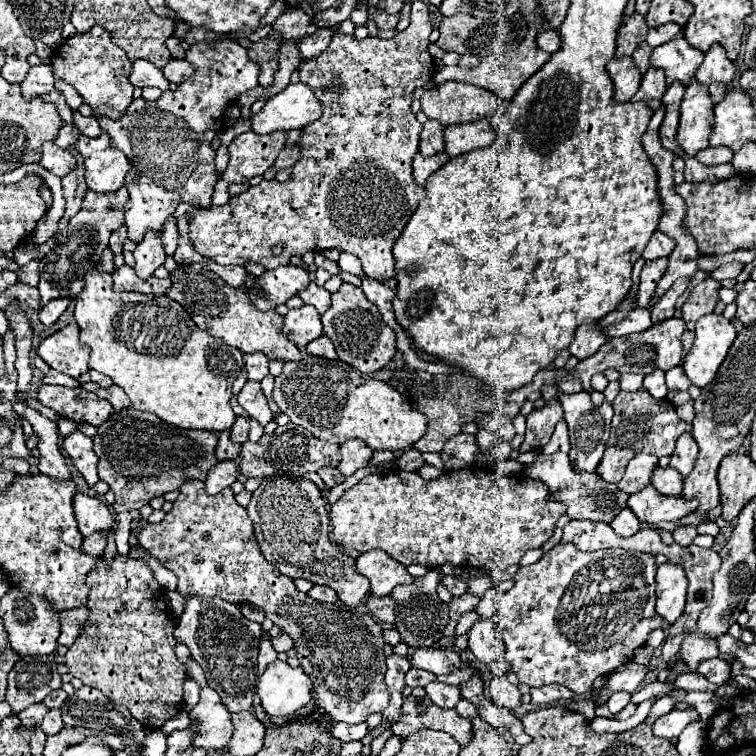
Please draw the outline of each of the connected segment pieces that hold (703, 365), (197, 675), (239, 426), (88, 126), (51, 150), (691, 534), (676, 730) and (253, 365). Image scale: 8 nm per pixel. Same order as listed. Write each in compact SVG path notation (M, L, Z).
M711 312L697 320L695 342L683 362L683 370L691 384L703 388L715 378L735 338L737 330L733 322L721 314Z
M192 657L189 658L186 666L192 678L197 682L197 684L199 684L199 686L201 686L201 688L207 686L207 678L203 669L195 662L195 660L193 660Z
M237 416L233 428L231 428L231 440L241 444L247 440L247 420L243 416Z
M75 112L73 114L73 124L79 128L79 132L81 134L85 134L85 136L99 136L101 134L101 126L99 126L99 122L97 122L97 118L95 116L83 116L81 112Z
M43 142L39 164L49 172L53 172L55 176L63 178L75 166L75 158L67 150L55 146L53 142Z
M681 526L681 528L673 530L673 538L675 538L675 542L677 542L679 546L683 546L683 548L691 546L695 536L697 536L697 530L695 530L695 526Z
M671 710L669 714L657 718L657 722L653 724L653 734L661 736L661 738L675 738L683 732L683 728L689 722L697 720L697 712L679 712L679 710Z
M253 352L245 356L245 366L247 366L247 378L249 380L263 380L269 374L267 368L267 356L261 352Z

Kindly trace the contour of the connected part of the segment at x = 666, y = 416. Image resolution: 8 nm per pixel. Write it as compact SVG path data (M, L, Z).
M643 388L635 392L621 390L613 400L613 410L615 410L613 418L619 418L619 422L613 422L611 436L605 444L605 456L597 466L597 474L607 482L617 484L623 478L627 462L641 452L655 454L655 456L671 456L677 438L683 432L691 432L691 424L679 420L679 416L675 414L675 406L669 400L653 400L653 396L649 396L649 392L645 392Z

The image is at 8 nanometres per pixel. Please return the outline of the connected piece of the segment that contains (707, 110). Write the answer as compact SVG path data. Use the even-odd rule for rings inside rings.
M693 78L691 84L687 86L687 90L685 90L679 112L681 112L681 118L679 118L679 128L677 128L675 142L685 152L685 156L695 156L699 150L709 146L709 128L711 128L711 122L713 122L713 102L711 102L711 96L707 92L707 86L699 84Z

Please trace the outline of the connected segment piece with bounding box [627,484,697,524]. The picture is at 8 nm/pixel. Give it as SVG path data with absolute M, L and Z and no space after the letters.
M651 484L641 492L631 494L627 500L631 512L639 518L639 522L659 524L663 520L679 520L691 514L697 508L697 502L683 500L683 496L665 496L659 494Z

